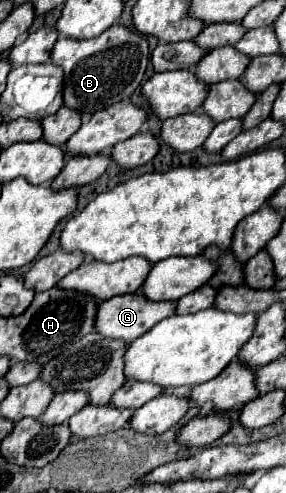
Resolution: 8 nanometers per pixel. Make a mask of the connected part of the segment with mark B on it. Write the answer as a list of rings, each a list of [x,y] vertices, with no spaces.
[[[111,26],[103,34],[91,40],[67,40],[59,36],[51,50],[51,64],[63,68],[63,106],[91,116],[97,110],[129,100],[129,96],[141,86],[143,74],[149,64],[149,44],[141,34],[125,26]]]

